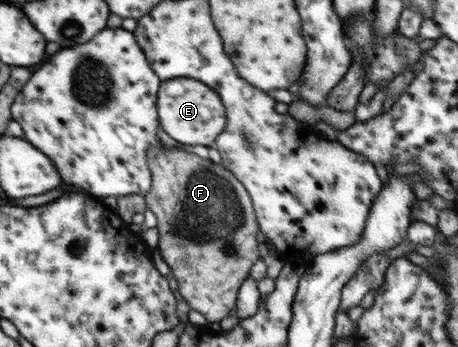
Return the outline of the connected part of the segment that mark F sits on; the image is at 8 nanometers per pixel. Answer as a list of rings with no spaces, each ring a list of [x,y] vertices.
[[[151,148],[147,150],[147,162],[152,174],[152,186],[144,198],[148,210],[157,217],[157,249],[173,270],[179,286],[185,286],[181,294],[190,308],[204,315],[208,324],[221,324],[224,318],[230,316],[232,308],[235,308],[237,290],[247,274],[250,274],[253,263],[260,258],[257,242],[259,228],[251,198],[239,180],[221,164],[215,164],[211,159],[201,158],[182,148]]]

